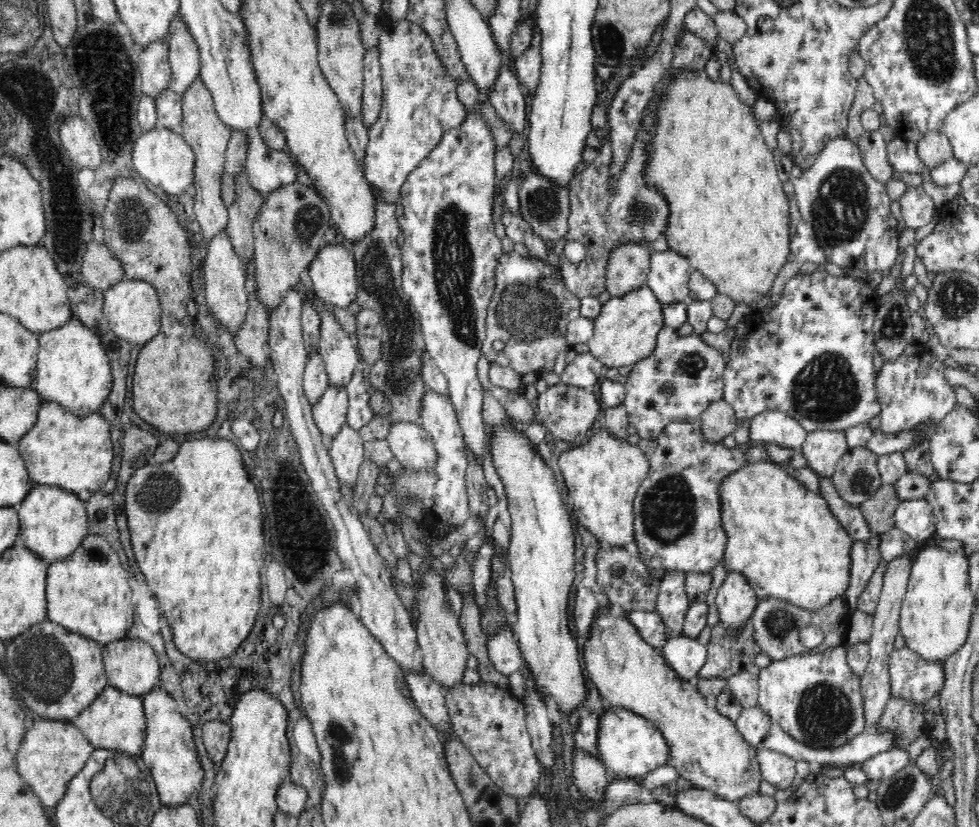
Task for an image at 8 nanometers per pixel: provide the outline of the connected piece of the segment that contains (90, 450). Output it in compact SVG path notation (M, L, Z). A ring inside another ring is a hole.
M43 401L38 406L36 424L16 444L33 484L60 488L76 494L85 503L88 502L88 498L92 494L98 492L106 484L106 480L110 476L112 458L114 458L112 446L110 427L100 412L88 416L76 416L71 414L71 412L63 410L58 403Z

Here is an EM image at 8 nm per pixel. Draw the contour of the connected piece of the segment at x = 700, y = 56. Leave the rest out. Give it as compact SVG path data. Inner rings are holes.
M686 31L674 48L673 70L689 68L691 72L704 72L713 52L713 46L709 42L699 38L697 34Z

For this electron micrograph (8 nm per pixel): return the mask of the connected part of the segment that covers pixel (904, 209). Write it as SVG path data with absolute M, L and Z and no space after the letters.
M909 186L899 203L905 226L915 230L926 226L935 214L934 202L922 187Z

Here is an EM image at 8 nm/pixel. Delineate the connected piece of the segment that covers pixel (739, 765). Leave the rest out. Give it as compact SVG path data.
M608 606L600 608L598 613L583 647L582 659L588 675L599 689L599 694L609 700L611 705L635 712L654 723L668 743L668 764L674 767L682 778L690 780L694 787L716 793L730 802L757 794L760 781L763 780L757 762L757 748L746 742L736 728L735 721L720 714L716 706L712 706L710 701L698 692L692 681L679 677L668 666L666 659L661 655L661 649L644 642L626 615L618 618L612 616Z

